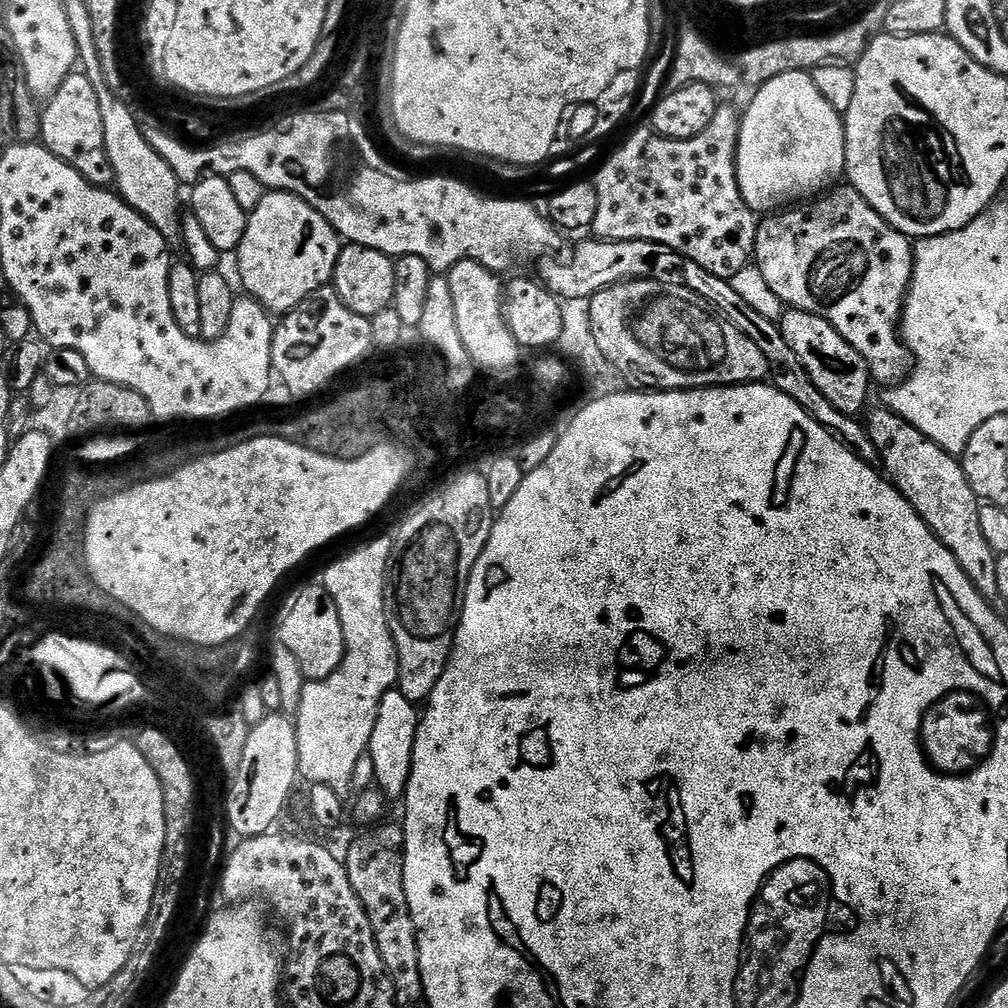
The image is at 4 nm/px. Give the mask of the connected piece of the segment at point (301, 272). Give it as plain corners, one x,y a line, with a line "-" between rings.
275,190
265,191
262,202
258,202
258,206
254,211
248,213
248,225
246,226
246,234
242,238
240,247
234,253
236,264
240,267
240,280
244,283
243,291
247,295
256,299
259,304
268,311
269,314
283,314
285,312
293,312
295,308
310,294
314,294
314,290
325,287
331,281
336,263
338,262
338,254
342,247
342,241
339,234
330,226
330,222
326,222
326,218
322,218
322,214
318,214
318,210
314,210
314,206
310,206
310,202
306,202
302,198
298,198
289,192
277,192

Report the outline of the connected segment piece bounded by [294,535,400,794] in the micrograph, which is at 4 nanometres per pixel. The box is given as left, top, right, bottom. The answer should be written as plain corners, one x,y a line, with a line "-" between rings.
380,536
369,544
353,550
349,556
336,560
324,572
324,589
334,598
338,606
338,618
342,618
344,635
344,660
325,680
307,681
302,690
302,702
294,718
296,737
298,738
298,766
300,776
308,779
309,785
330,786
330,790
344,794
353,787
355,766
359,758
368,750
373,733
379,703
388,691
397,687
400,679
400,667
396,661
396,643
392,637
393,627
388,619
386,603
386,581
388,579
388,561
392,559
393,537

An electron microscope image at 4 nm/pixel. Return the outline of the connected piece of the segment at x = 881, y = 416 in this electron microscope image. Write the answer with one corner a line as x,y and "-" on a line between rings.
887,406
879,407
872,413
871,411
867,413
869,416
868,420
866,419
866,427
870,434
870,442
874,442
874,446
878,448
883,475
904,495
910,502
910,506
914,506
916,513
923,518
931,532
944,543
946,550
954,554
958,566
962,566
962,574
966,574
966,578
974,582
978,594
982,594
989,602
999,601
998,562
996,561
998,554
982,534
982,522
978,519
982,502
974,494
970,482
966,482
963,463
946,450
942,450
942,446
930,442
930,438
922,434
922,430
914,430
914,426
906,422
906,418
898,418
898,414
891,412

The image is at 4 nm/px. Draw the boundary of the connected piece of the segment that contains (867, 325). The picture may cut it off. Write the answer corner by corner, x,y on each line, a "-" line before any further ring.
836,186
827,194
789,207
787,210
768,214
759,221
756,229
754,263
762,270
766,286
788,308
818,312
825,316
862,354
871,379
883,386
895,386
908,375
914,361
902,343
898,325
904,311
904,298
912,281
912,249
909,237
891,228
879,214
851,186

